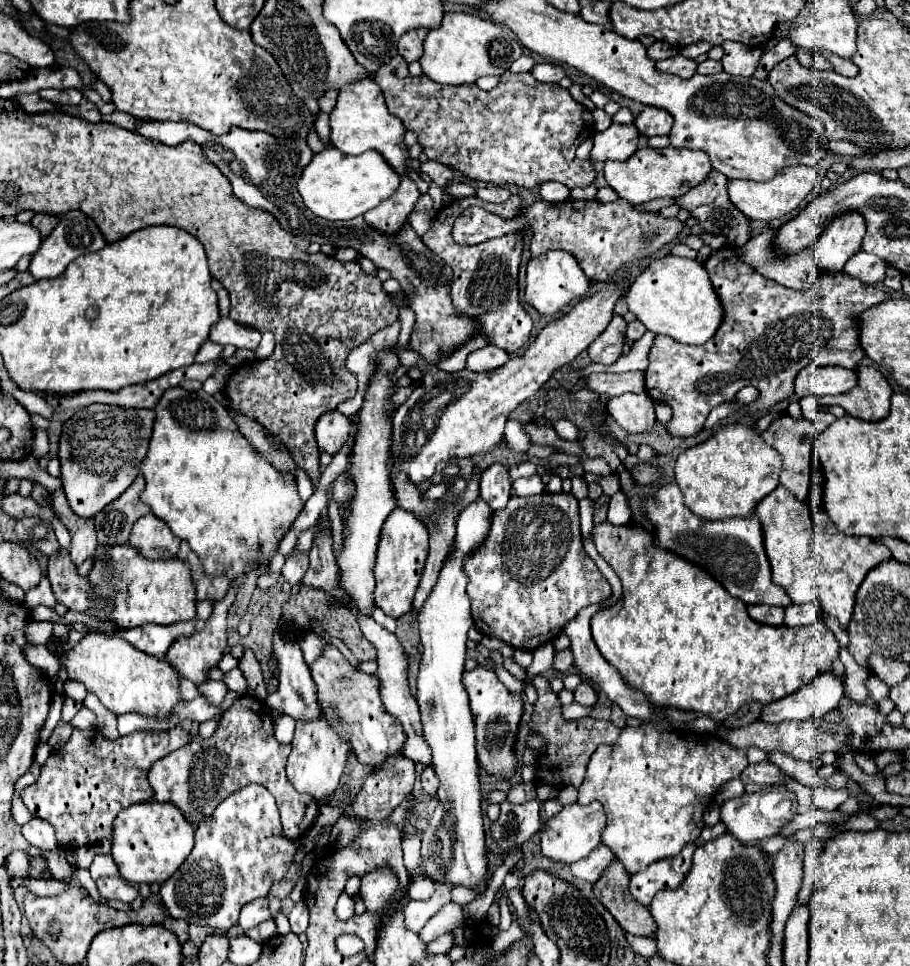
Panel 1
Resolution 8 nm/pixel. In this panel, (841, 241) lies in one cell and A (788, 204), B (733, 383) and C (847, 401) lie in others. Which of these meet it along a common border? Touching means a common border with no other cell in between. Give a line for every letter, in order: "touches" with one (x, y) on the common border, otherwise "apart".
A: apart
B: touches (831, 272)
C: apart

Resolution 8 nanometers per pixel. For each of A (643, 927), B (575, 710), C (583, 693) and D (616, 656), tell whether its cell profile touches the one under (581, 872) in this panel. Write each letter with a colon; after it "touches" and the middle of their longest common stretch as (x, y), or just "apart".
A: touches (603, 871)
B: apart
C: apart
D: apart

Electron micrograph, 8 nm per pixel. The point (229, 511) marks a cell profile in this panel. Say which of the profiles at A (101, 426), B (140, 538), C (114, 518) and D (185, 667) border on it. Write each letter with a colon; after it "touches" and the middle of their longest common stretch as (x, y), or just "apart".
A: touches (149, 441)
B: touches (167, 525)
C: touches (141, 492)
D: touches (237, 577)

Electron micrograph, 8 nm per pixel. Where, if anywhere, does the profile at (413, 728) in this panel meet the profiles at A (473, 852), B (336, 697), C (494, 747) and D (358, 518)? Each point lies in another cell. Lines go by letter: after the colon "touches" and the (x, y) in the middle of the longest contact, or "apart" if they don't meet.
A: touches (421, 730)
B: touches (390, 713)
C: apart
D: touches (363, 613)

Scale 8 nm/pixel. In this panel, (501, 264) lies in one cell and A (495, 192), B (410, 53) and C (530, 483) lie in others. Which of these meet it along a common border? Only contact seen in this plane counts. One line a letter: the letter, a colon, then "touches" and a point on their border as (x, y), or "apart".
A: touches (492, 203)
B: apart
C: apart

